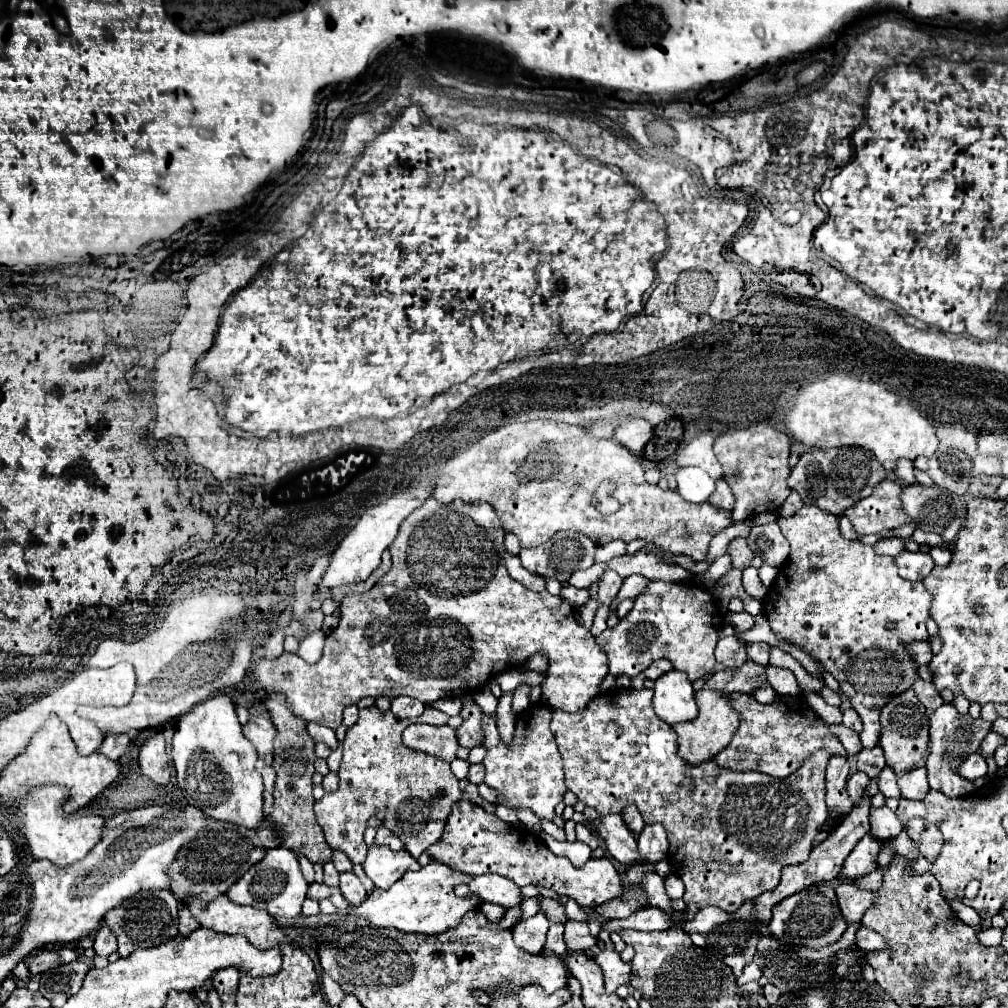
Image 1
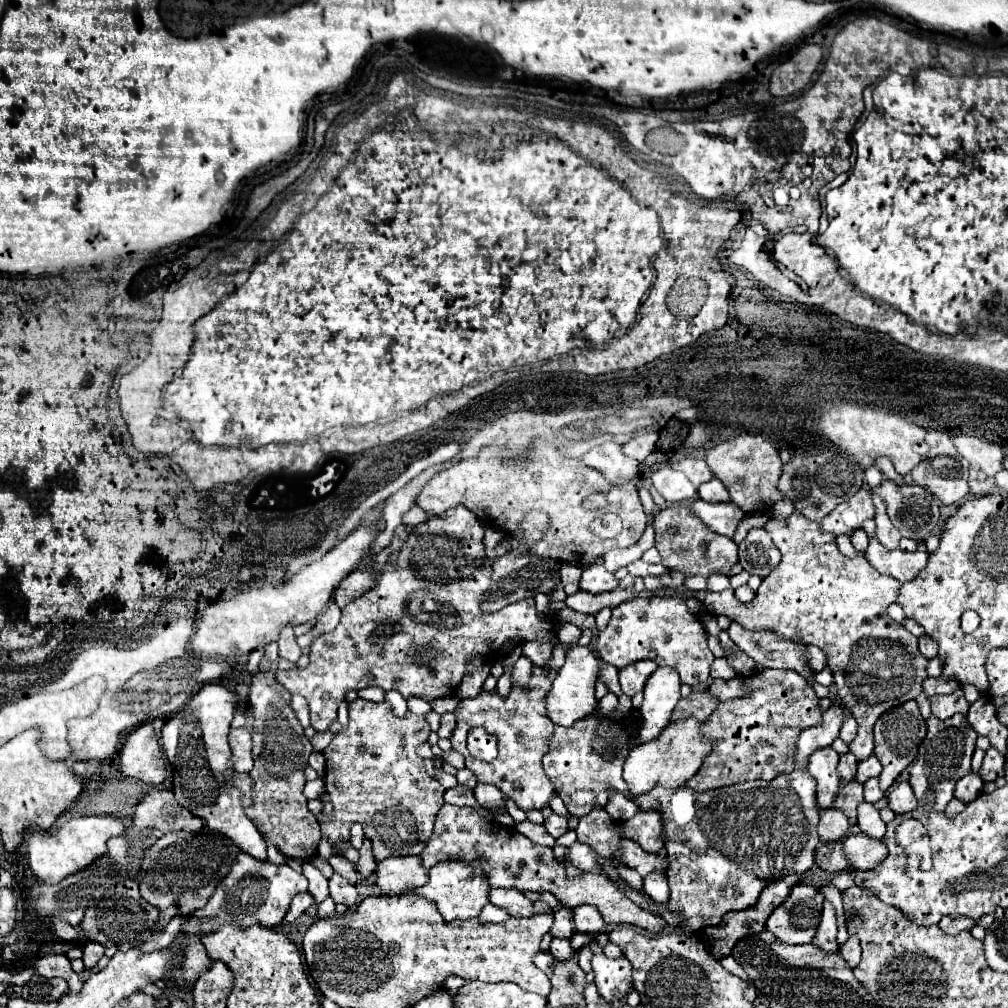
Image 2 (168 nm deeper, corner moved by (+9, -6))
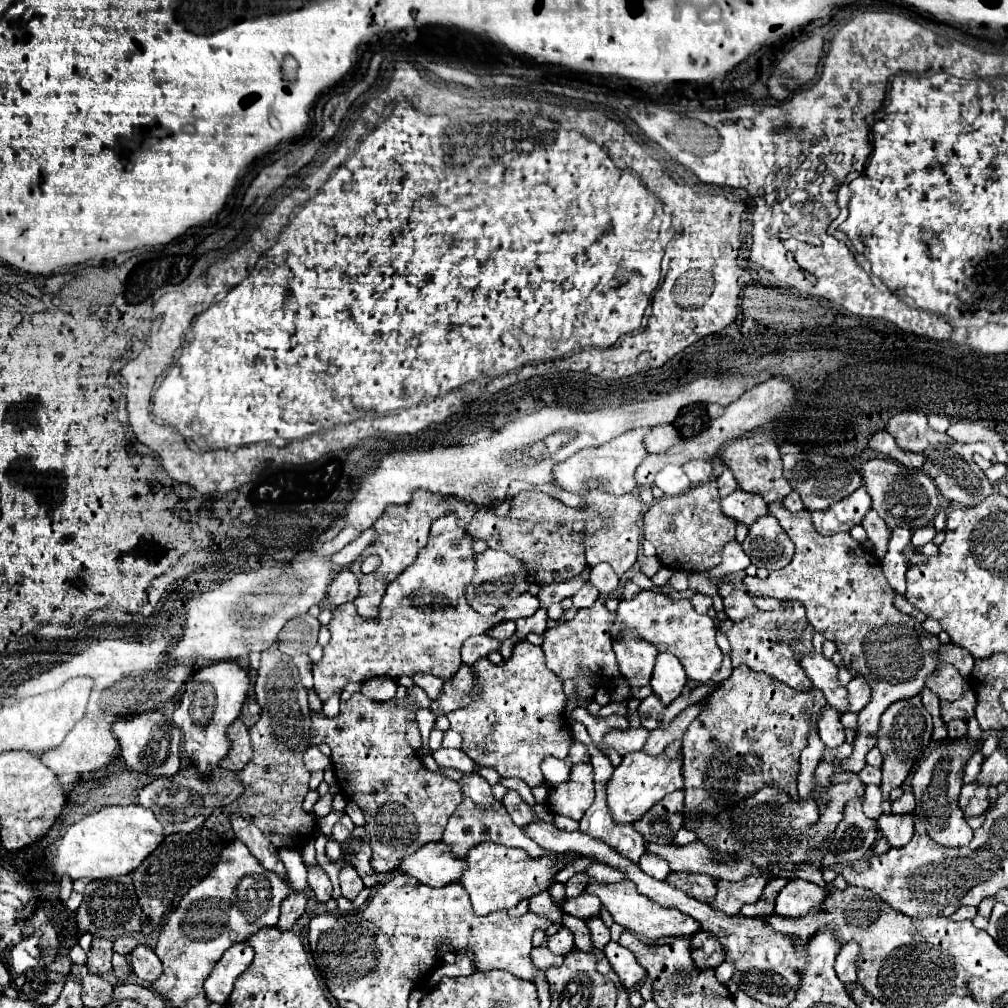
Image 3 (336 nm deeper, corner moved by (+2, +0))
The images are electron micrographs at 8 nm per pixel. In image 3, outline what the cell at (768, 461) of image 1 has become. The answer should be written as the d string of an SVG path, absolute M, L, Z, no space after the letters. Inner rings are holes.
M753 432L747 438L737 438L733 442L729 442L721 454L721 460L731 468L737 484L745 490L745 492L755 492L761 494L763 500L767 504L775 502L775 500L783 500L789 492L791 486L789 482L783 478L781 474L781 454L779 454L779 446L765 434L765 432Z

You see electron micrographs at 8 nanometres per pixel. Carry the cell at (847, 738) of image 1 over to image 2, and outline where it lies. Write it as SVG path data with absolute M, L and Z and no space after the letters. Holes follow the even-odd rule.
M846 752L846 754L842 754L842 756L840 756L838 774L842 776L842 780L844 780L844 782L848 782L848 780L854 780L856 766L858 766L858 760L856 760L856 758L854 758L850 752Z

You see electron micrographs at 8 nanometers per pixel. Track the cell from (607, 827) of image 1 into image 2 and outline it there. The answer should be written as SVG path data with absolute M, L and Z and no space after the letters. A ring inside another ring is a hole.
M622 838L622 842L620 842L614 858L620 864L638 870L640 876L646 876L646 874L650 874L654 870L662 870L664 872L666 866L668 866L666 860L660 860L656 854L644 852L638 844L634 844L632 840L626 840L626 838Z

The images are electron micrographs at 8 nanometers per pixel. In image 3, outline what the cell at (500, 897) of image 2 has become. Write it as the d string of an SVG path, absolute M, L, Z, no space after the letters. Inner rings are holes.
M539 892L529 898L529 910L537 916L545 916L555 924L563 924L563 912L561 908L551 900L549 892Z

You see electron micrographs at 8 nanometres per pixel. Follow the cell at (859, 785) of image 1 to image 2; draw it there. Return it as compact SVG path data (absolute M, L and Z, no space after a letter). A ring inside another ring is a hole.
M852 780L852 782L846 782L840 788L840 792L836 796L836 802L834 802L834 808L842 810L848 816L850 824L856 824L856 820L858 820L856 818L856 808L862 802L864 802L864 786L860 782Z

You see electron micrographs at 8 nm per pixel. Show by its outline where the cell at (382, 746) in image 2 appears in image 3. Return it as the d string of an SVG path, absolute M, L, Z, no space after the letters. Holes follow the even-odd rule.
M361 692L353 694L347 702L341 702L341 712L333 718L327 718L323 712L311 712L311 744L325 742L331 748L331 762L337 786L349 800L357 802L365 816L365 830L373 850L371 866L375 872L393 872L395 868L399 868L401 858L413 854L427 842L441 840L449 816L463 800L457 782L437 772L429 772L419 760L419 756L409 748L405 740L405 726L409 722L407 714L409 708L405 708L403 700L373 702L365 698Z

